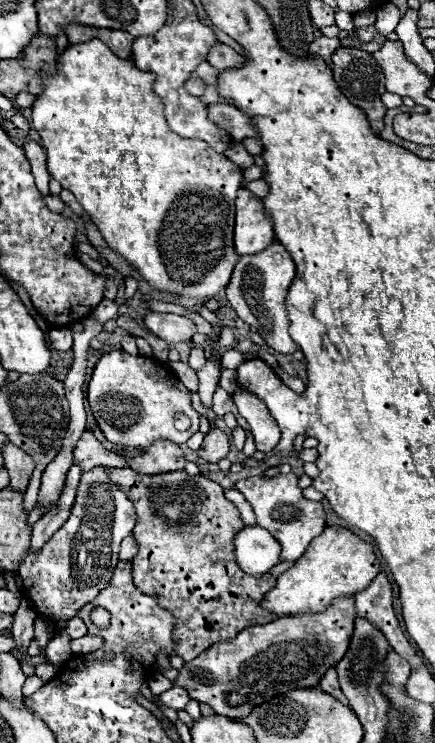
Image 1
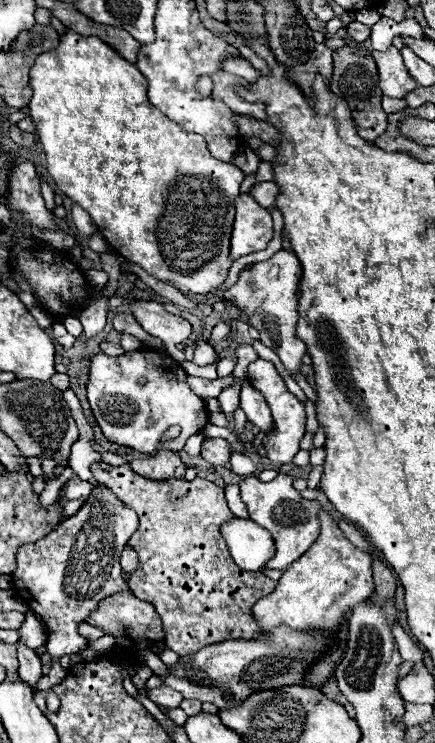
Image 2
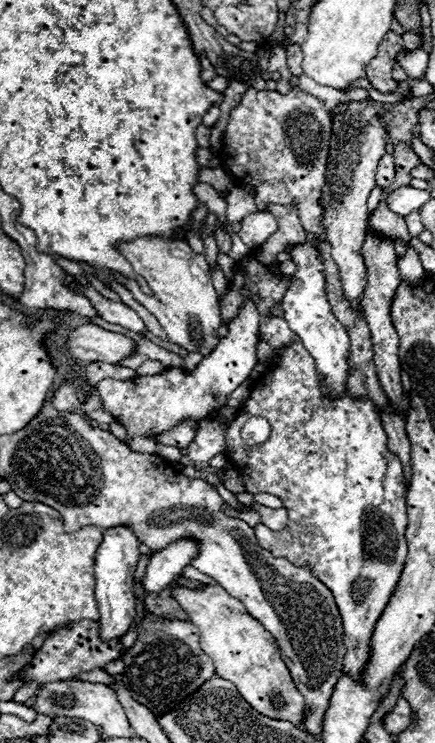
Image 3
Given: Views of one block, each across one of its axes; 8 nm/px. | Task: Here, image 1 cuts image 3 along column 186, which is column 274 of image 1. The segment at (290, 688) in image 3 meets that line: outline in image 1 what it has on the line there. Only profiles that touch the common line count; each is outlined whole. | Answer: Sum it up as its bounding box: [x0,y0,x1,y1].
[260,526,380,616]

